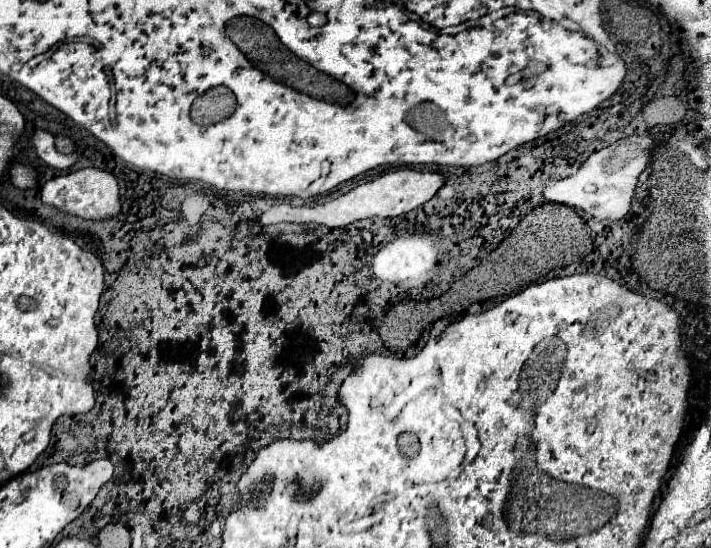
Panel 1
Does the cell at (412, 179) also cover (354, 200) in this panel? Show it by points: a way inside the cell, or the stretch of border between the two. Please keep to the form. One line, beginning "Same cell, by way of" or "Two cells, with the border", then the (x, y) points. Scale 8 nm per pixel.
Same cell, by way of (386, 202)

